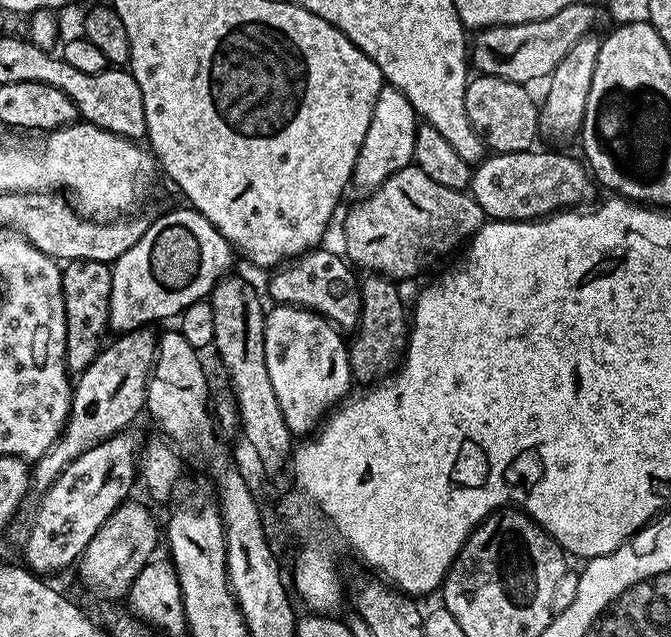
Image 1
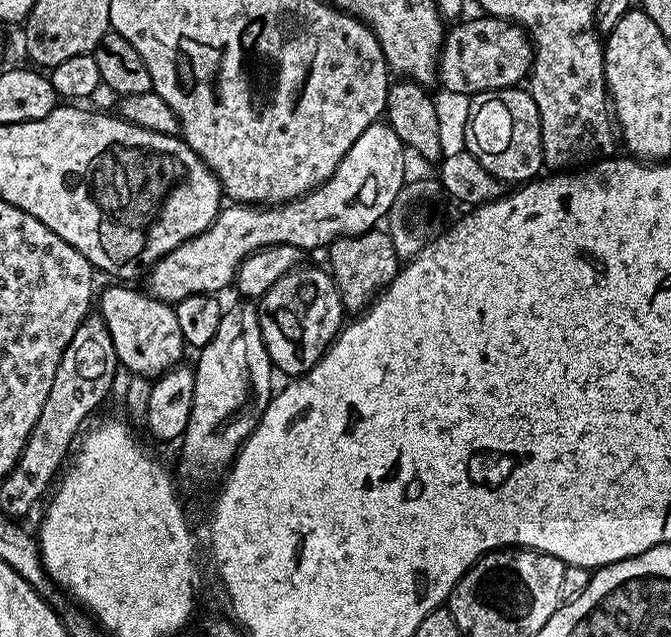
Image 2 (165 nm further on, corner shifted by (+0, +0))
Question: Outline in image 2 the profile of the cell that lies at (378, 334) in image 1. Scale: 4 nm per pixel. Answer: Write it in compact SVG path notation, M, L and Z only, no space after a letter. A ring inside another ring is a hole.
M373 230L357 236L339 236L326 249L327 271L330 273L345 313L359 314L387 288L400 271L402 262L396 257L394 242L387 231Z

